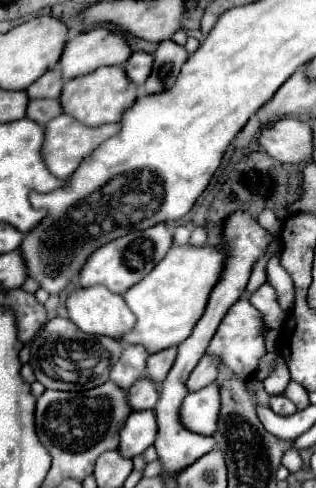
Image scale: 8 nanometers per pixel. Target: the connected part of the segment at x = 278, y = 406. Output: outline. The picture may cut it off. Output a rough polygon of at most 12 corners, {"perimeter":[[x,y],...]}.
{"perimeter":[[285,394],[269,398],[277,414],[293,414],[297,410]]}

